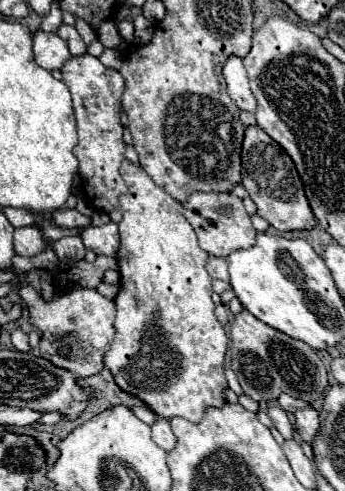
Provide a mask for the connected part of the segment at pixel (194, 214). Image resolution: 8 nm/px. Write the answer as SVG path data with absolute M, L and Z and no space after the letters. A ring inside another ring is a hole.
M193 193L185 207L185 217L193 225L199 247L215 257L229 257L237 249L249 249L255 245L257 231L251 225L251 217L245 213L245 207L241 199L237 199L233 193Z

